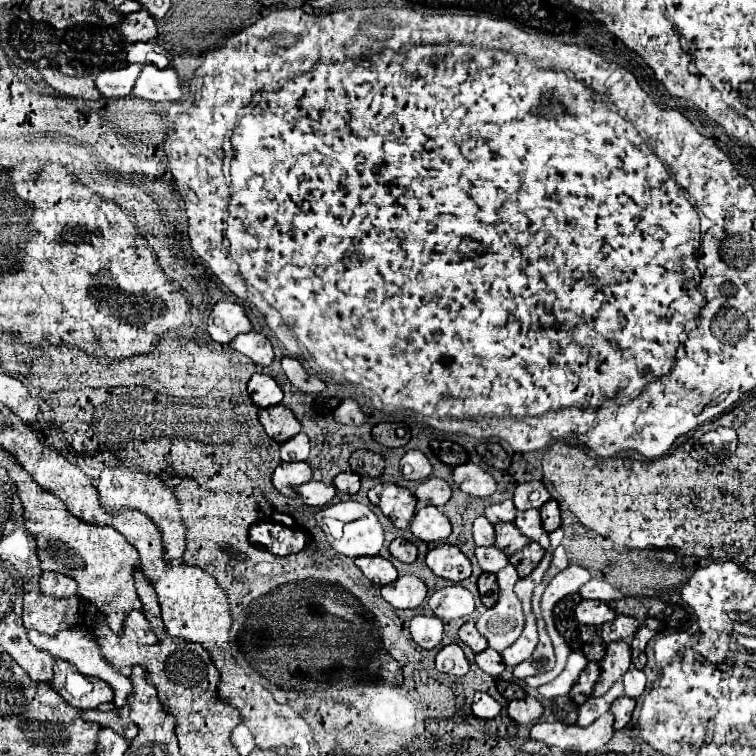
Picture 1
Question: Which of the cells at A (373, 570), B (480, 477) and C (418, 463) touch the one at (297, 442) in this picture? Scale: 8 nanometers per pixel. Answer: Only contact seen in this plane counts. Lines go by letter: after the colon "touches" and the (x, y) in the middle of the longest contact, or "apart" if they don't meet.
A: apart
B: apart
C: apart

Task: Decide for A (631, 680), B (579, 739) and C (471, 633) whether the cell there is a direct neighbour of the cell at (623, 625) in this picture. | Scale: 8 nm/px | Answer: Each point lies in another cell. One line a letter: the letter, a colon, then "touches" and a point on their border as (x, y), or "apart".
A: apart
B: apart
C: apart

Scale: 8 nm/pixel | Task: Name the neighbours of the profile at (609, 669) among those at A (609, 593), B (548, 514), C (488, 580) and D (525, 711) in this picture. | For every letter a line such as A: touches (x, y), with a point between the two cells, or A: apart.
A: apart
B: apart
C: apart
D: apart

